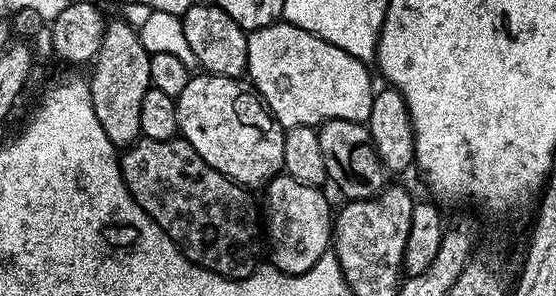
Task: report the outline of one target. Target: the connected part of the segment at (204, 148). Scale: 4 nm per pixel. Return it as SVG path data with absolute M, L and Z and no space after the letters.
M204 71L192 76L191 81L185 83L185 91L181 91L181 95L175 98L179 133L182 140L188 141L193 151L197 151L197 155L201 155L205 163L209 163L209 167L221 171L229 180L244 187L252 187L251 185L263 187L283 169L285 130L283 126L275 122L258 92L252 91L246 84L243 86L242 83L242 80L234 77L220 77Z

